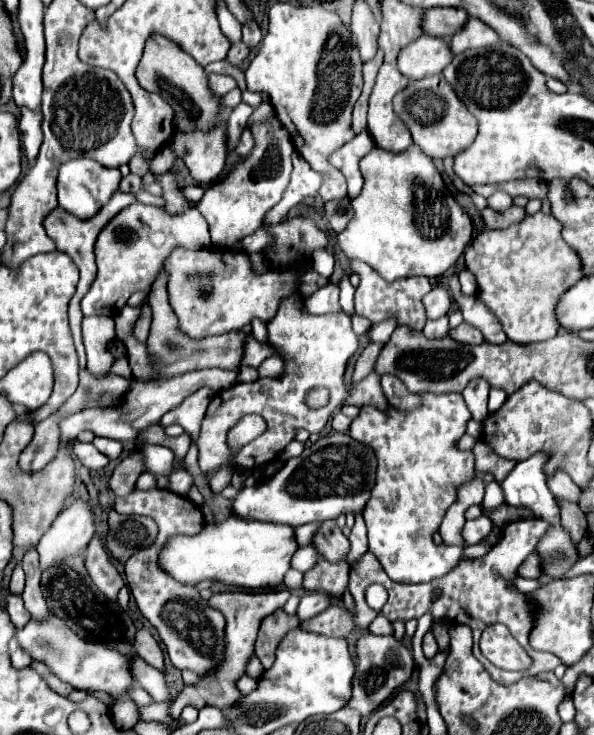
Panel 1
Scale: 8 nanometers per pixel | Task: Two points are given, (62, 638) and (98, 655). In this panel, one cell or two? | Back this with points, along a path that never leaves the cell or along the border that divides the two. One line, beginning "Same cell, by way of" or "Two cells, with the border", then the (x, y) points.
Same cell, by way of (79, 650)

